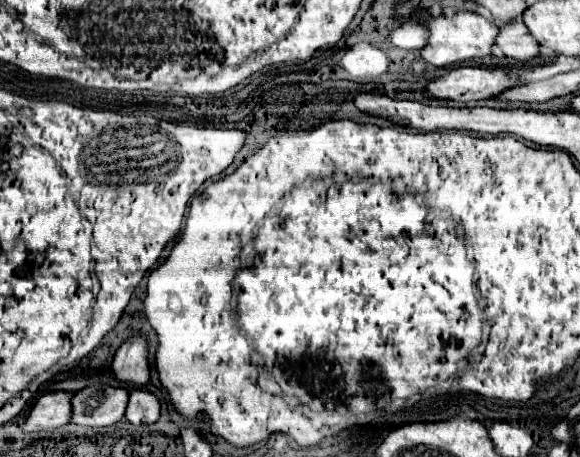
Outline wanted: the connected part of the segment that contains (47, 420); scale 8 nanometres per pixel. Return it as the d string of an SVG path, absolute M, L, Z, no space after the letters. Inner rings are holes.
M57 390L43 394L33 410L27 416L25 432L39 432L39 430L55 430L69 422L71 418L71 398L75 392Z

